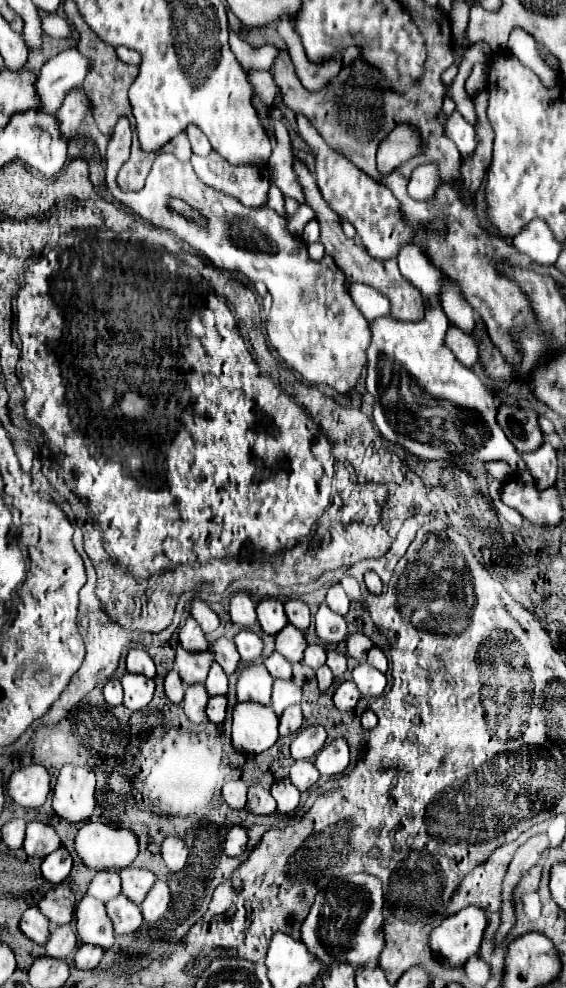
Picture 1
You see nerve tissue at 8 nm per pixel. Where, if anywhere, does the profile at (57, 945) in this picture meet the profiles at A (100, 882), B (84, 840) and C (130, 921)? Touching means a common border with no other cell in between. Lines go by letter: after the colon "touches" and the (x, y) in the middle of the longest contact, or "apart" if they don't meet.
A: apart
B: apart
C: apart

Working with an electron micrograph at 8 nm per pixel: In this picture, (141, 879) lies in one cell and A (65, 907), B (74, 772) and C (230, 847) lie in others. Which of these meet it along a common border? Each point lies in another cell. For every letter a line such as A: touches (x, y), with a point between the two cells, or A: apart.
A: apart
B: apart
C: apart

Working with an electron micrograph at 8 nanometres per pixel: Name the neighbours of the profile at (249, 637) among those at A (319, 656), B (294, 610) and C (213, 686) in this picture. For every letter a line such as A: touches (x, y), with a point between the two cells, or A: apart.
A: apart
B: apart
C: apart

